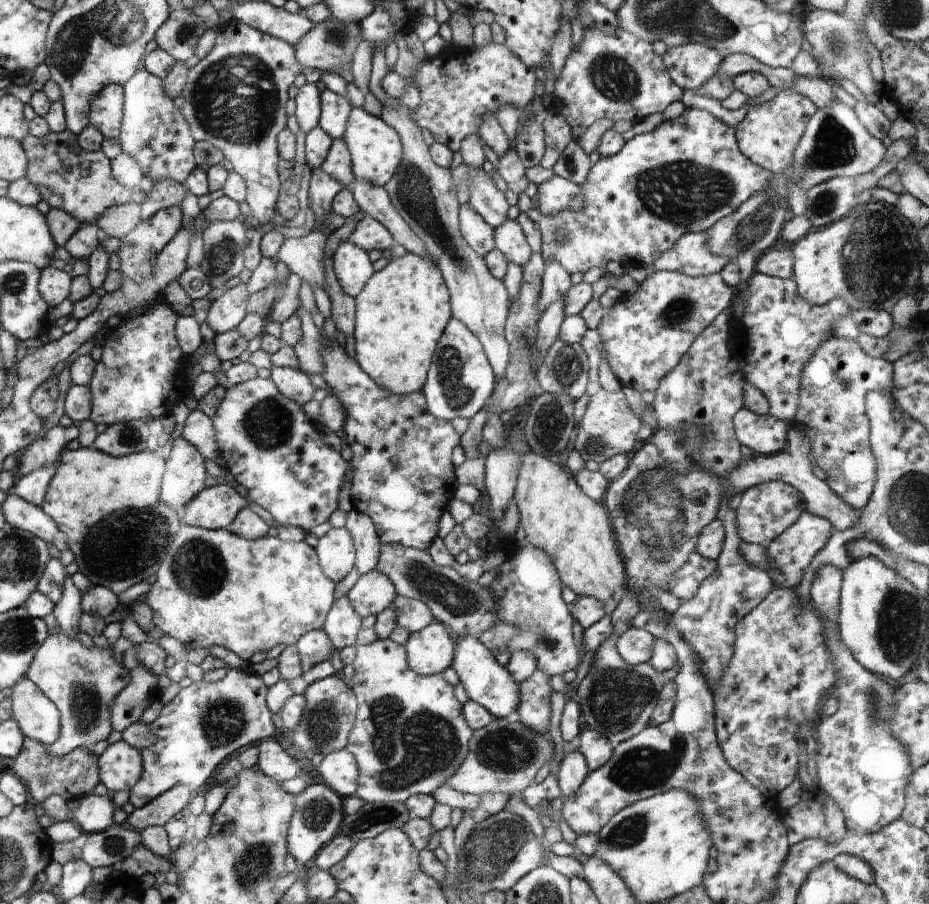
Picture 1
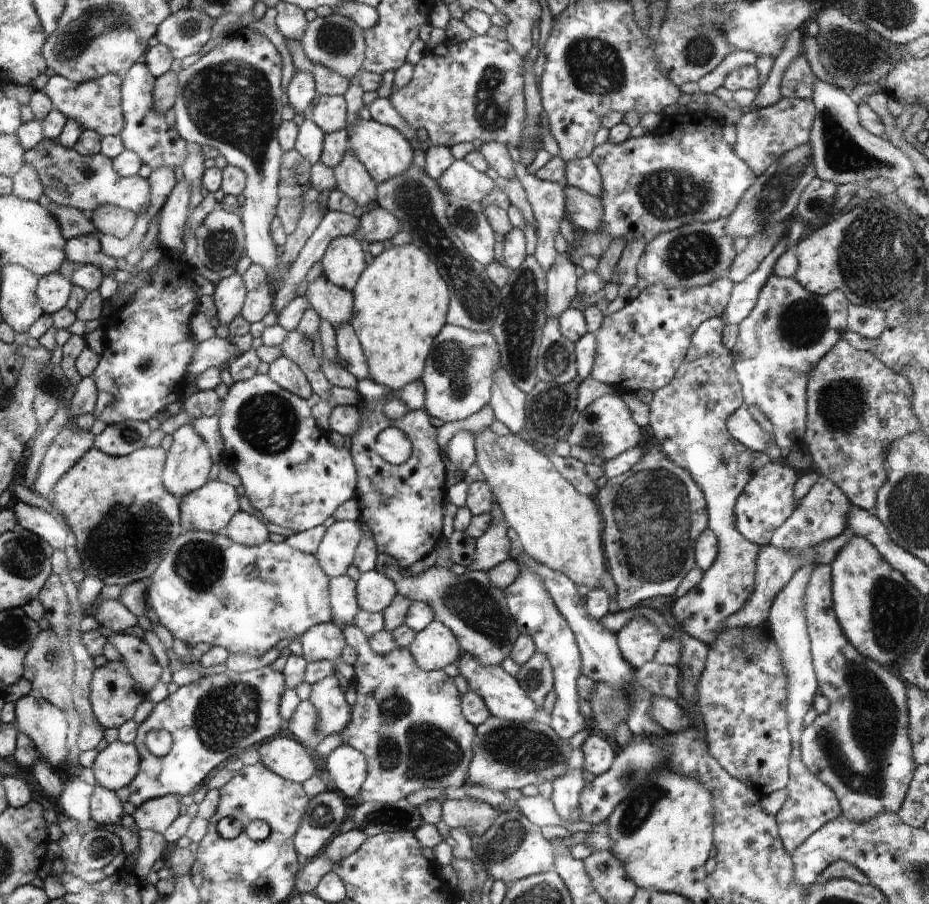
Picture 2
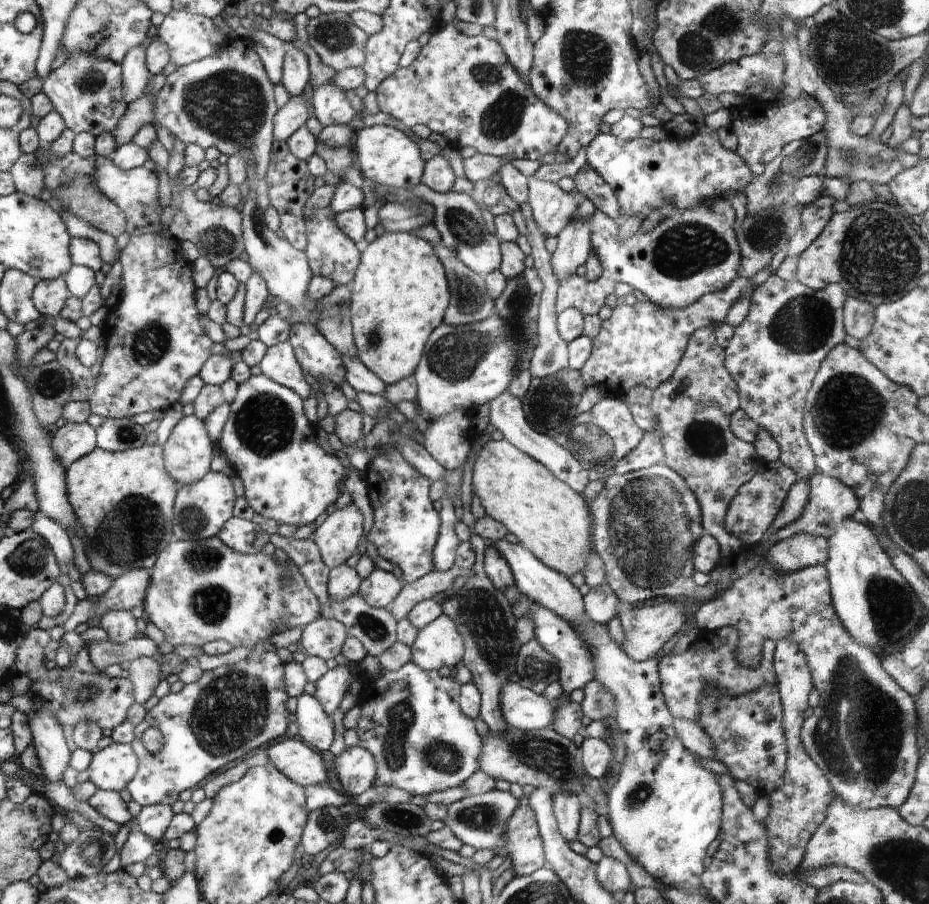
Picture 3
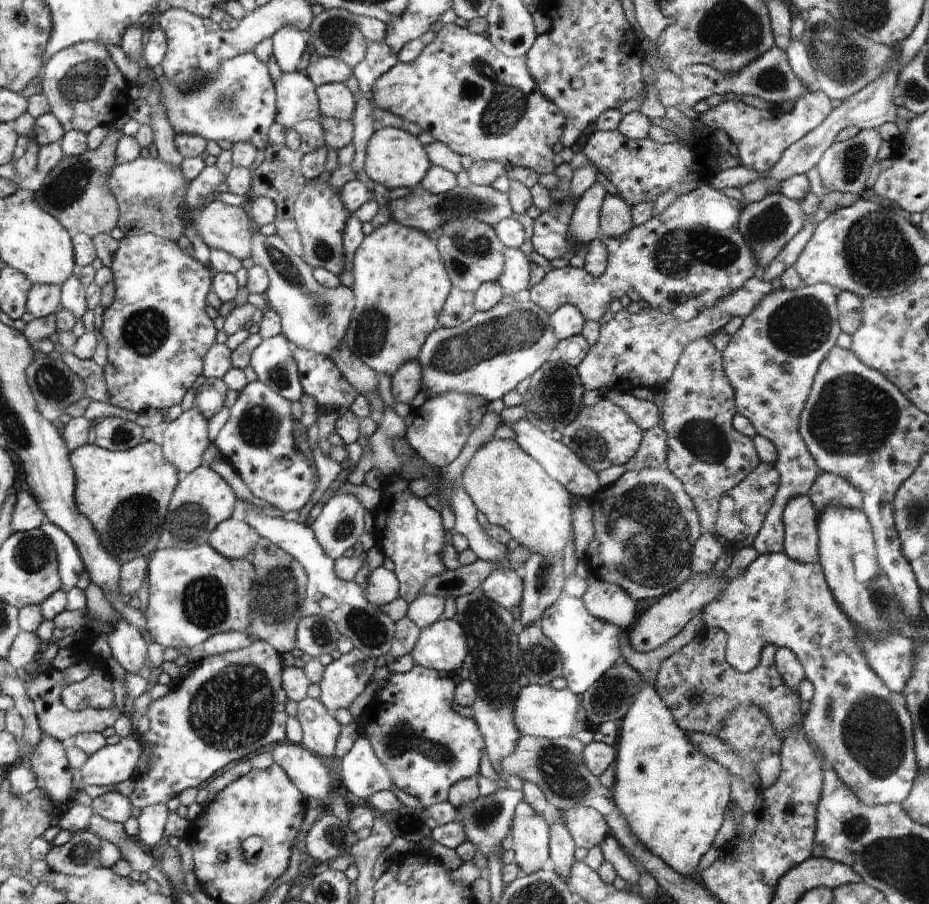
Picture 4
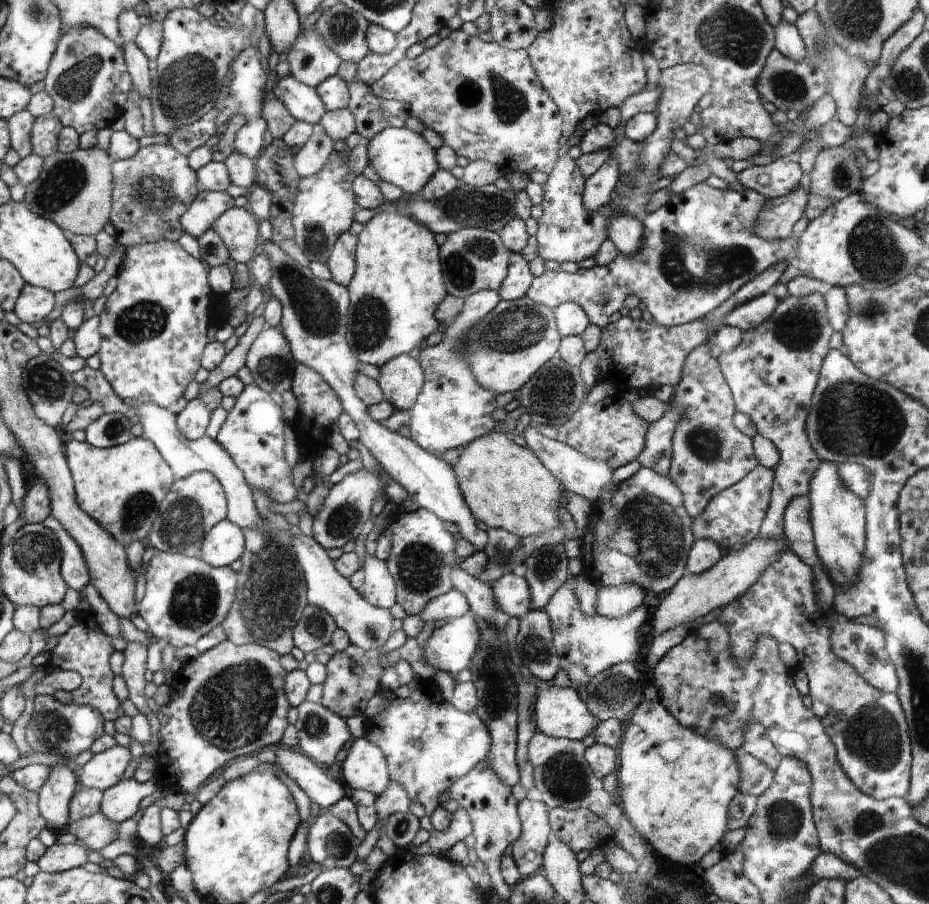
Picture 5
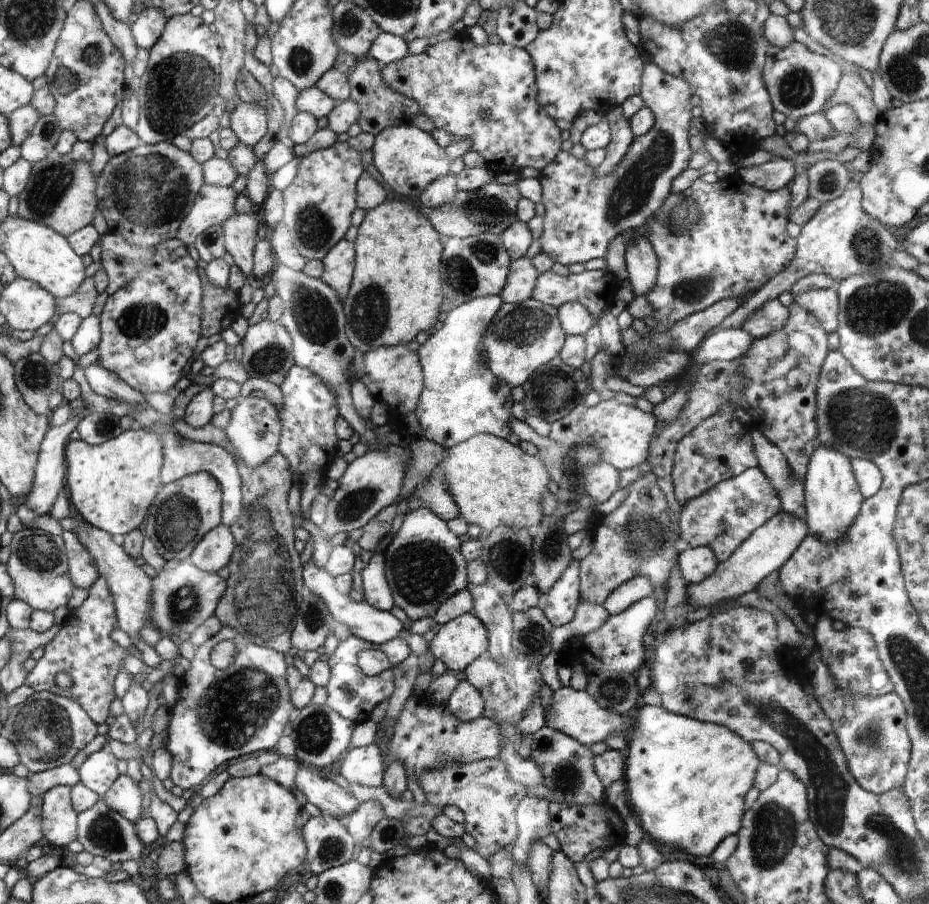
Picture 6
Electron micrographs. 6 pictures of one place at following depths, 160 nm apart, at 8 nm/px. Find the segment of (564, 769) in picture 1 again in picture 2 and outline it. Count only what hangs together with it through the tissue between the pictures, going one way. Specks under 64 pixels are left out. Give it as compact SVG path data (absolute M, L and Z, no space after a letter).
M569 768L561 777L552 781L552 804L563 820L576 822L580 814L580 793L586 781L582 769Z

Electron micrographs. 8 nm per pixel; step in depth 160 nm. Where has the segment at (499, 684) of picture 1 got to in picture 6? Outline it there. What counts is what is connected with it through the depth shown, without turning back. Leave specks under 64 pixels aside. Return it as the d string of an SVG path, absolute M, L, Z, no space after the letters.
M571 686L560 687L552 695L552 704L545 709L545 724L557 731L570 735L572 738L590 746L594 742L602 742L611 732L630 733L634 723L635 711L621 715L602 707L587 691L574 690Z

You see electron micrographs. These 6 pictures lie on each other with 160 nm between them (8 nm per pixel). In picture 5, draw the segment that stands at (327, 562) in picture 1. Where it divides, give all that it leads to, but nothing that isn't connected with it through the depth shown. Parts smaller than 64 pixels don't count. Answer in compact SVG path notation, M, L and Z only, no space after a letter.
M364 467L346 474L340 483L333 484L330 488L328 497L322 504L322 510L314 517L314 526L312 526L312 537L326 551L341 548L346 542L356 540L364 522L370 518L372 502L376 496L385 494L380 474Z

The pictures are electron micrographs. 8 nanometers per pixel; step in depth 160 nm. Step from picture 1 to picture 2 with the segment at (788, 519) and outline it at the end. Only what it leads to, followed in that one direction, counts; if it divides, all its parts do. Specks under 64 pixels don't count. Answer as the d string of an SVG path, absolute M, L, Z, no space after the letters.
M768 462L754 474L754 482L746 487L746 494L738 501L738 526L742 526L742 534L751 543L770 545L774 532L793 516L797 510L798 498L796 492L800 474L793 467L782 466L776 462Z

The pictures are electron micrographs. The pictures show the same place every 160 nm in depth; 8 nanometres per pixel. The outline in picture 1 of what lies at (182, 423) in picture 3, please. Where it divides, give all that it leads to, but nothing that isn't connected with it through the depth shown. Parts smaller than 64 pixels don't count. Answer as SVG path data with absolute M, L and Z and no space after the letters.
M179 437L173 442L167 473L161 482L161 498L177 511L177 517L184 520L190 502L206 488L205 458L197 447Z

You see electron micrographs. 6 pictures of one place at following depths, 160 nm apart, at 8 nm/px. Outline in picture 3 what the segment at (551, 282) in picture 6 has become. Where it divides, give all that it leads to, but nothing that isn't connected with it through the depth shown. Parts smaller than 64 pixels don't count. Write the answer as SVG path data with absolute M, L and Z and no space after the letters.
M725 196L712 198L710 203L702 204L698 209L682 209L676 215L666 217L656 228L646 234L636 233L623 239L620 226L613 218L596 209L587 224L590 229L591 246L594 248L603 271L600 278L594 282L586 280L585 276L572 274L570 278L558 279L558 290L555 309L562 312L574 307L583 315L596 315L604 306L604 300L614 293L616 284L624 282L635 290L640 289L646 298L662 308L686 308L706 293L728 288L738 276L741 268L741 247L737 235L732 229L736 215L734 208Z

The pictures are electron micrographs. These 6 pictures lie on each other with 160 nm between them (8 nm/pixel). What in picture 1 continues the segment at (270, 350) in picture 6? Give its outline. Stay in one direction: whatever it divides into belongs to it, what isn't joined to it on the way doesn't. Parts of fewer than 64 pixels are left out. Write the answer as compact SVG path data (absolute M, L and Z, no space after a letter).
M274 366L269 378L276 383L277 389L286 395L286 398L293 399L299 405L308 404L313 400L316 388L313 386L312 379L304 371Z

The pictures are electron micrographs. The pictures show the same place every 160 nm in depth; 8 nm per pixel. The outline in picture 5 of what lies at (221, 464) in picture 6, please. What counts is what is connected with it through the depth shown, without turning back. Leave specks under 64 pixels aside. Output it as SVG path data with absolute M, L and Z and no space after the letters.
M140 402L140 404L133 407L138 412L138 423L142 425L142 437L149 439L154 444L154 447L161 452L162 458L165 458L170 470L173 470L176 480L184 479L190 474L200 471L210 472L210 474L216 476L218 482L221 482L225 495L228 496L229 513L227 514L227 520L236 524L242 530L246 528L254 528L254 530L262 528L262 530L266 530L266 522L260 516L260 512L256 510L256 506L254 506L252 489L248 487L242 470L236 466L230 454L215 439L210 438L207 434L197 440L188 440L178 430L177 416L172 414L172 411L169 412L152 402Z

